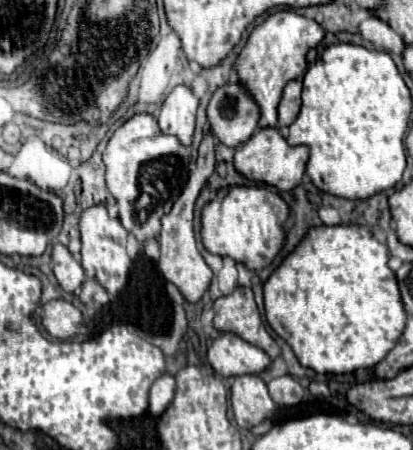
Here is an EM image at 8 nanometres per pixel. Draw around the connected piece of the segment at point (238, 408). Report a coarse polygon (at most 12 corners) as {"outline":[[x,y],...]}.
{"outline":[[260,376],[234,380],[230,400],[234,420],[244,430],[274,412]]}

